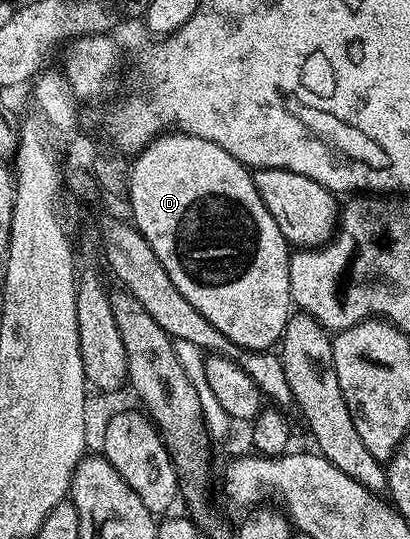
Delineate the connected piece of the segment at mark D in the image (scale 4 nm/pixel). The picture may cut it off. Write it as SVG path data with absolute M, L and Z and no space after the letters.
M179 131L169 132L167 135L157 136L147 142L135 154L136 162L131 162L128 175L128 191L126 201L132 204L132 217L135 229L145 237L153 249L154 254L161 260L162 267L166 269L167 275L174 283L174 287L181 292L202 316L205 317L215 328L236 345L249 350L271 350L283 338L284 328L288 322L290 314L293 312L292 293L290 291L290 246L282 235L278 223L274 223L274 215L266 207L258 187L254 187L254 179L249 166L243 165L234 155L230 155L222 147L210 143L206 139L190 137L186 133Z

